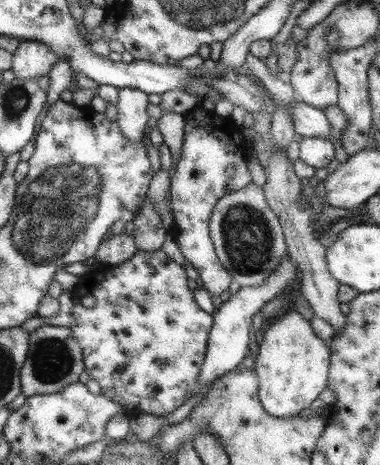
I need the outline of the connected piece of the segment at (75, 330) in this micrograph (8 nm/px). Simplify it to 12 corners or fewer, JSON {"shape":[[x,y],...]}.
{"shape":[[161,249],[71,289],[100,392],[161,416],[196,392],[212,314]]}

